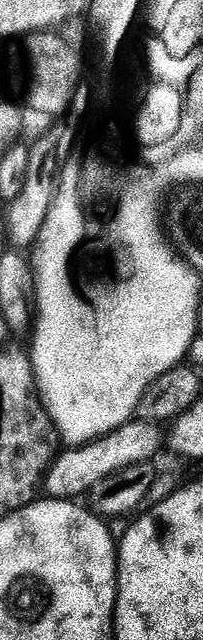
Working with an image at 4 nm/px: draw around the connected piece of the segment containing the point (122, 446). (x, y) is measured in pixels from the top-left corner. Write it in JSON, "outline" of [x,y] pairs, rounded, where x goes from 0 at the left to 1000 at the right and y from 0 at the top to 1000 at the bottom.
{"outline":[[[635,661],[606,670],[567,670],[473,689],[443,689],[424,695],[340,700],[271,716],[227,734],[227,744],[207,752],[241,778],[256,780],[394,780],[409,770],[429,772],[453,759],[532,745],[547,739],[576,739],[631,727],[680,727],[734,719],[729,708],[768,702],[768,689],[749,683],[709,683],[729,677],[734,666],[709,661]]]}

